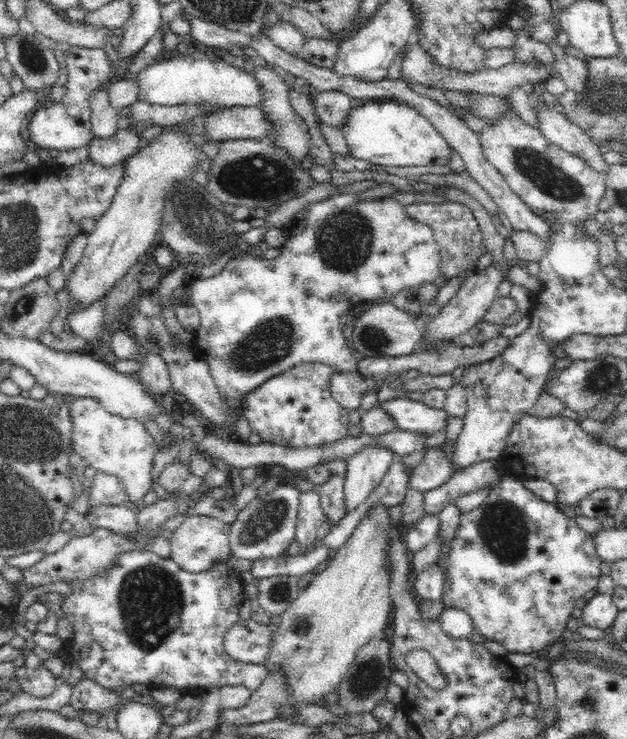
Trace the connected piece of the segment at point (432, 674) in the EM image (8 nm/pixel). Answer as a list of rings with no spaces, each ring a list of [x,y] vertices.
[[[422,649],[413,650],[405,656],[405,661],[409,669],[417,674],[426,686],[434,690],[442,690],[448,686],[448,675],[440,669],[440,665],[436,663],[436,659],[431,658],[429,652]]]

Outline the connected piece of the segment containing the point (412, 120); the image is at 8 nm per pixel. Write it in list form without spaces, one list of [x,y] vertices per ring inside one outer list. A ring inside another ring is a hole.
[[[394,100],[356,103],[343,126],[347,154],[380,166],[446,165],[451,147],[435,127],[412,107]]]

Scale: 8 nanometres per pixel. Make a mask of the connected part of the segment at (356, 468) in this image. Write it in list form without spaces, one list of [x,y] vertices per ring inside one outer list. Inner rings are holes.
[[[370,446],[346,462],[343,514],[358,508],[374,492],[396,458],[390,451]]]

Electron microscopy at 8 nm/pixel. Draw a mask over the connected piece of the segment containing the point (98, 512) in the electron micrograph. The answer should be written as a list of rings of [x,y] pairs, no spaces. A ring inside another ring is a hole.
[[[98,503],[92,507],[94,528],[108,528],[124,535],[137,535],[135,513],[126,505]]]

